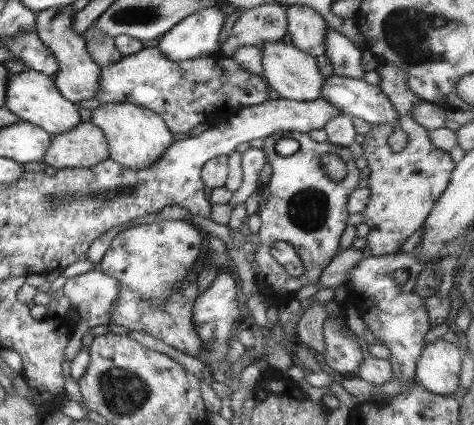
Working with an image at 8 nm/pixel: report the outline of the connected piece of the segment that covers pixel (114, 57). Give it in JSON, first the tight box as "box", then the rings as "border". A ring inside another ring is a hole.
{"box":[82,22,122,67],"border":[[[94,22],[88,26],[82,36],[85,40],[88,55],[96,66],[108,67],[108,65],[113,65],[122,57],[121,53],[116,51],[113,38],[103,34]]]}

